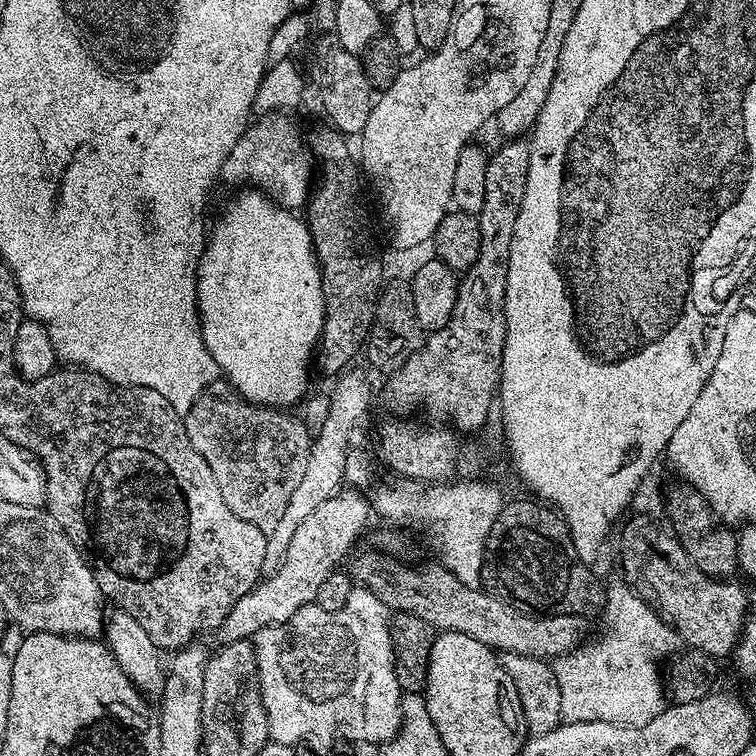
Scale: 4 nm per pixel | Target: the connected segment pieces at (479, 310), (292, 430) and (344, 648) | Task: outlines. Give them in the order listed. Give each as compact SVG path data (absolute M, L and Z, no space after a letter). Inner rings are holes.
M524 138L509 139L507 142L504 142L504 145L502 145L501 148L497 150L496 153L493 151L491 153L491 155L489 155L488 165L486 166L486 198L482 198L482 210L478 213L478 219L480 222L480 233L482 234L482 242L478 246L478 258L474 262L474 266L470 266L468 268L468 271L463 273L463 275L460 276L460 289L458 290L458 302L454 302L454 314L450 318L450 322L448 323L448 325L446 325L446 327L444 327L442 330L438 330L437 332L431 333L431 335L429 335L427 337L427 339L425 339L423 346L420 347L417 352L412 354L410 356L410 358L408 358L406 360L404 365L401 366L401 368L398 371L391 373L391 375L389 375L387 377L387 379L385 379L388 381L386 381L384 384L384 396L386 399L388 399L388 404L390 407L392 407L392 408L425 408L425 410L428 411L429 414L432 415L434 419L436 419L433 421L447 422L449 425L451 425L451 427L453 429L455 429L455 431L457 433L460 433L460 434L462 434L462 432L479 433L481 431L481 429L483 429L484 424L487 422L488 415L494 409L494 401L497 399L498 389L500 386L500 367L502 366L502 350L504 349L504 339L506 338L506 314L504 313L504 299L506 298L506 270L510 266L510 242L514 238L514 222L518 222L518 214L520 213L520 207L522 206L522 194L524 193L524 187L526 186L526 170L528 169L528 159L529 158L530 158L530 150L528 149L528 140L524 139Z
M217 382L211 384L190 406L190 410L182 418L186 426L186 434L190 438L190 446L206 458L206 466L214 474L214 482L218 482L218 490L222 490L222 498L226 498L226 506L238 514L246 522L258 526L265 534L274 530L278 522L282 522L282 514L286 514L286 506L294 490L298 490L298 482L302 482L302 474L306 474L308 459L312 453L313 437L308 436L308 428L293 413L279 408L269 408L262 404L252 404L245 400L231 384Z
M353 587L350 598L346 598L346 606L342 610L331 612L322 610L315 602L308 604L294 618L290 618L281 624L275 624L269 628L263 628L254 637L256 646L256 674L260 677L260 693L262 702L266 706L266 718L268 719L268 735L275 743L297 745L301 742L328 742L331 736L341 736L344 740L357 740L360 744L377 744L383 746L390 740L395 740L400 733L400 697L402 695L396 677L394 666L394 652L390 642L390 630L388 621L390 609L380 601L374 593L366 587Z

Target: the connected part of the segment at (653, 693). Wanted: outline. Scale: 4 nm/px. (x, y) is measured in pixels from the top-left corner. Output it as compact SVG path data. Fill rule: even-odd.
M620 584L609 587L606 616L612 619L612 624L605 626L604 633L597 640L589 639L566 655L555 657L554 667L558 690L562 690L565 721L590 723L601 720L610 724L639 726L650 722L650 718L665 707L662 668L656 663L677 651L678 637L671 623L666 622L643 595L640 596L635 596Z

